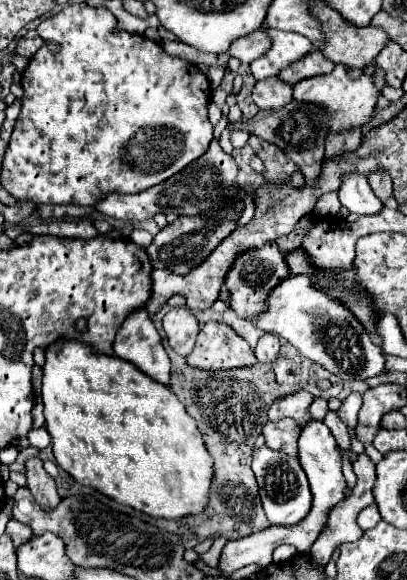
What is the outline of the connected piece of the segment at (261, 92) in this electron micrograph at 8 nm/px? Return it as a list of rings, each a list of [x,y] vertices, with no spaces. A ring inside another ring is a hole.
[[[271,76],[271,78],[255,82],[253,100],[261,110],[275,110],[275,108],[291,102],[293,92],[291,92],[291,86],[287,82],[283,82],[277,76]]]

